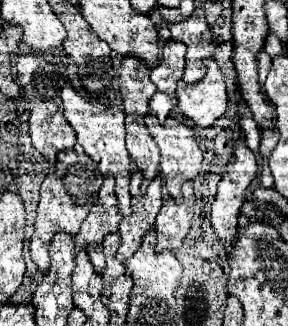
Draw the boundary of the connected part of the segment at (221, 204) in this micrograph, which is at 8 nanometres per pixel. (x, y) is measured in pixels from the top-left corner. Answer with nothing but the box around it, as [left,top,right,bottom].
[212,140,258,244]

